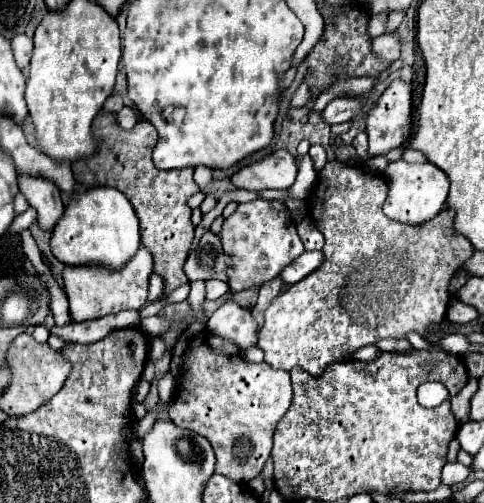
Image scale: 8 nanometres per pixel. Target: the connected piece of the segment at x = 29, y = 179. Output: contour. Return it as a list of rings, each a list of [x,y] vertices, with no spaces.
[[[18,174],[18,188],[26,196],[28,204],[38,210],[38,222],[44,230],[52,230],[64,214],[64,204],[58,186],[42,176]]]

